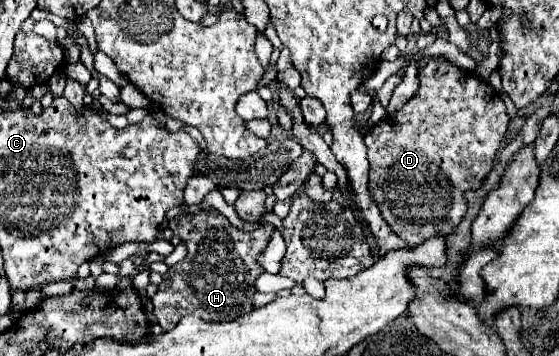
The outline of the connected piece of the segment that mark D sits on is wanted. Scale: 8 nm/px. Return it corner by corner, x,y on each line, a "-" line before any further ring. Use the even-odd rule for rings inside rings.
437,57
437,59
431,59
425,67
421,67
419,71
419,91
415,97
411,97
401,111
397,111
395,115
387,115
381,123
377,123
367,135
365,135
365,145
367,145
367,157
369,157
369,193
373,197
373,201
377,203
377,207
381,209
381,215
383,219
389,223
389,227
393,229
393,233
397,237
401,237
407,245
417,245
421,243
423,239
429,239
429,237
435,237
435,235
449,235
455,231
455,227
461,223
463,215
467,213
467,197
465,193
467,191
477,191
481,189
483,185
483,179
487,177
487,173
493,169
493,163
495,163
495,155
497,155
497,149
501,145
501,141
505,139
505,133
507,133
507,127
509,127
509,117
505,113
505,105
503,105
503,99
501,95
485,81
481,81
475,73
471,71
465,71
465,69
459,69
455,67
453,63
449,63
445,57

